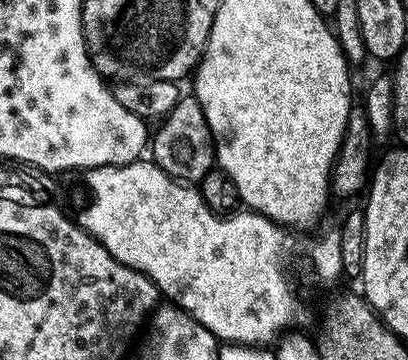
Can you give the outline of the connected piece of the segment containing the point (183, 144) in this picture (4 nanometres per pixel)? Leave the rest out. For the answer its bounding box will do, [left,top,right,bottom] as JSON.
[152,94,216,182]

